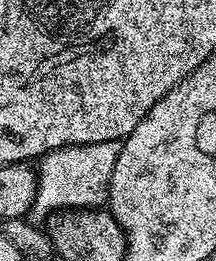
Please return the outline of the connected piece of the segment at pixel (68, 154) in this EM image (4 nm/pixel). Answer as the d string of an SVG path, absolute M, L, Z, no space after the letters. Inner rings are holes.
M98 142L84 146L62 146L60 150L50 150L44 154L37 162L39 183L29 211L30 217L46 219L60 210L102 207L109 198L119 147L119 142Z

